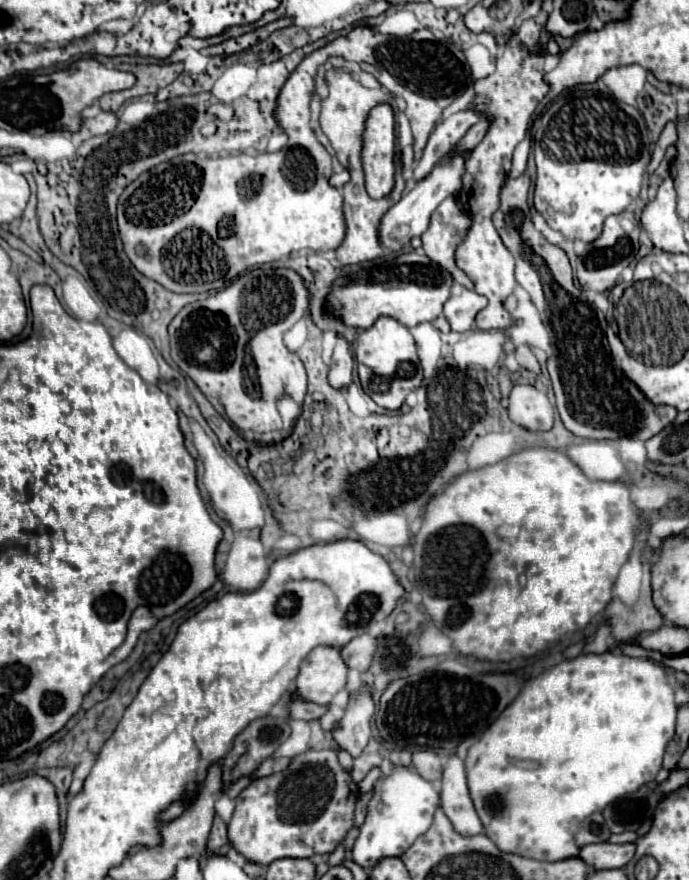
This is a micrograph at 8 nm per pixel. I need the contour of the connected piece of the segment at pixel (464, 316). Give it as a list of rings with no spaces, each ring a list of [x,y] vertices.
[[[465,290],[457,296],[451,296],[445,302],[445,318],[455,332],[473,330],[475,316],[487,306],[487,298],[479,296],[475,290]]]

